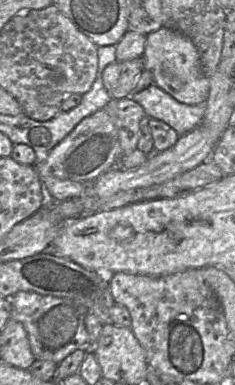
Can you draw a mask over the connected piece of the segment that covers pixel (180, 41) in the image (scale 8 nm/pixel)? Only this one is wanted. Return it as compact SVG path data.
M161 27L146 36L143 54L144 70L152 73L154 83L175 100L187 105L205 104L210 89L207 77L200 65L200 56L192 40L186 35Z

